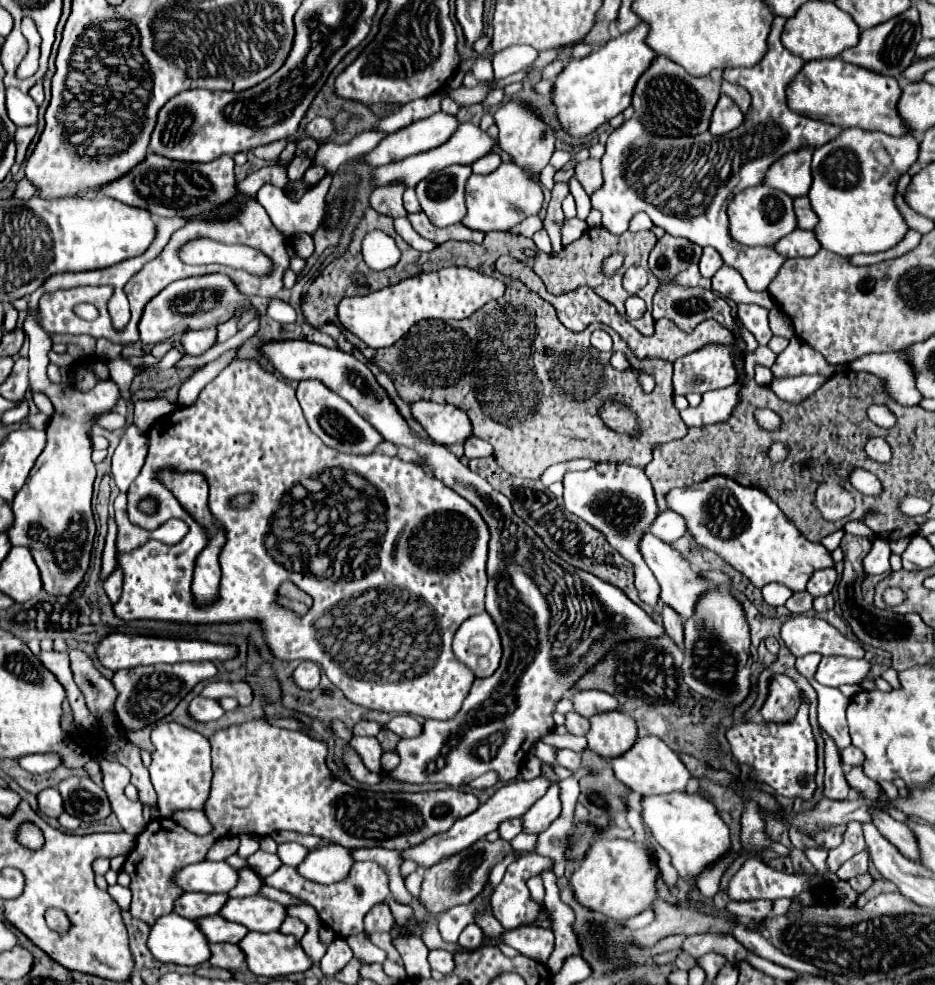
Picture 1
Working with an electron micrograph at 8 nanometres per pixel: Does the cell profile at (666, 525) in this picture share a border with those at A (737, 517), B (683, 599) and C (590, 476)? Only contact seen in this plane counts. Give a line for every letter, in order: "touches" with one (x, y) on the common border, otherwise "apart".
A: touches (681, 516)
B: touches (658, 538)
C: touches (652, 519)

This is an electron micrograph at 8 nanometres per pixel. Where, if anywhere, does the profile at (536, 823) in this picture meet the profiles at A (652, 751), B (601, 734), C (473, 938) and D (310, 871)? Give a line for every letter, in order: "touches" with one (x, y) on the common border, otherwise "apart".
A: apart
B: apart
C: apart
D: apart

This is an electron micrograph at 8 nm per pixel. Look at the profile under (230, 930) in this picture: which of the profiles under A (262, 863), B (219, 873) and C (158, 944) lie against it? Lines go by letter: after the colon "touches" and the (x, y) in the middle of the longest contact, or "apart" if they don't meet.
A: apart
B: apart
C: touches (201, 931)

